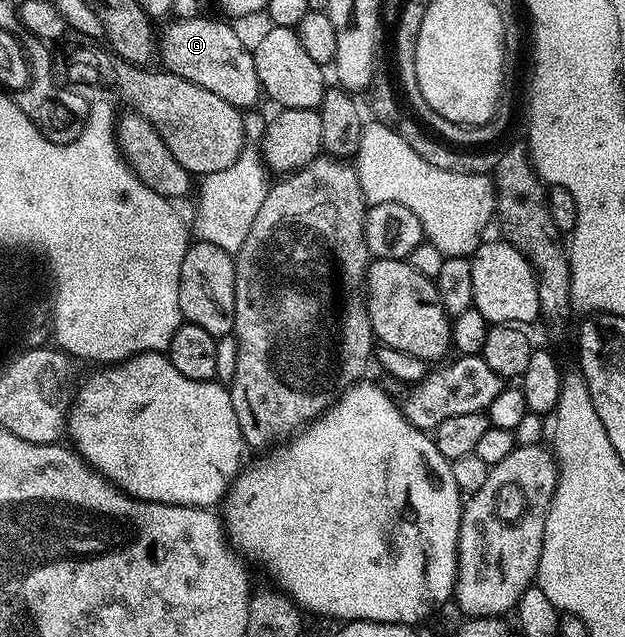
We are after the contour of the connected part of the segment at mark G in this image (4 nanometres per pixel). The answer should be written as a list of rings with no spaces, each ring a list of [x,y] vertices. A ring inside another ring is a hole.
[[[184,19],[168,36],[162,39],[163,66],[171,74],[202,85],[210,93],[218,93],[222,101],[241,109],[255,108],[262,99],[258,69],[254,69],[254,57],[249,48],[244,47],[227,22],[218,23],[214,19]]]

